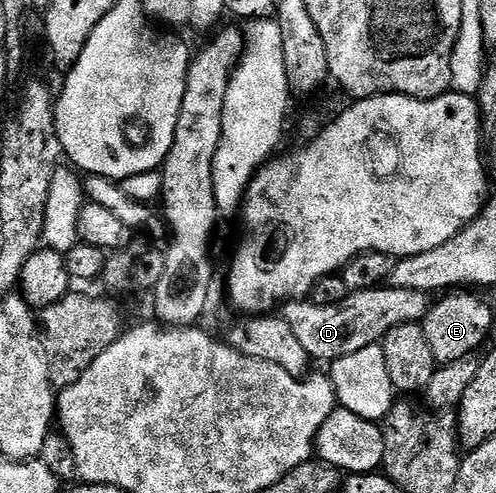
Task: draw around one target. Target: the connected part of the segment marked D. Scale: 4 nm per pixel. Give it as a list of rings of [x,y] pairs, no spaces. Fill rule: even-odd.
[[[380,286],[352,292],[337,306],[317,306],[307,298],[292,300],[282,305],[281,315],[285,322],[289,322],[289,330],[293,330],[301,346],[305,346],[312,361],[330,362],[345,358],[345,354],[357,354],[357,350],[365,350],[365,346],[379,344],[393,326],[420,323],[428,307],[426,292]]]

